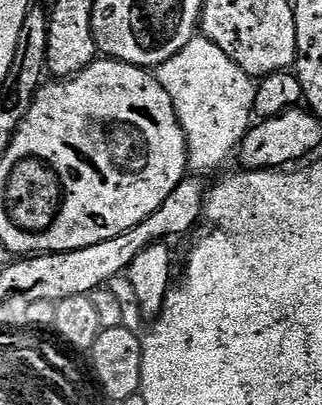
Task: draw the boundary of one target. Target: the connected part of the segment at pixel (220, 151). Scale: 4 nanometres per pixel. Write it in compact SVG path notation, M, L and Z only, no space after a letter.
M195 37L175 52L158 64L156 77L172 97L172 105L186 132L189 166L193 170L195 167L198 171L214 171L225 161L229 151L230 154L237 152L252 126L256 83L205 37Z

